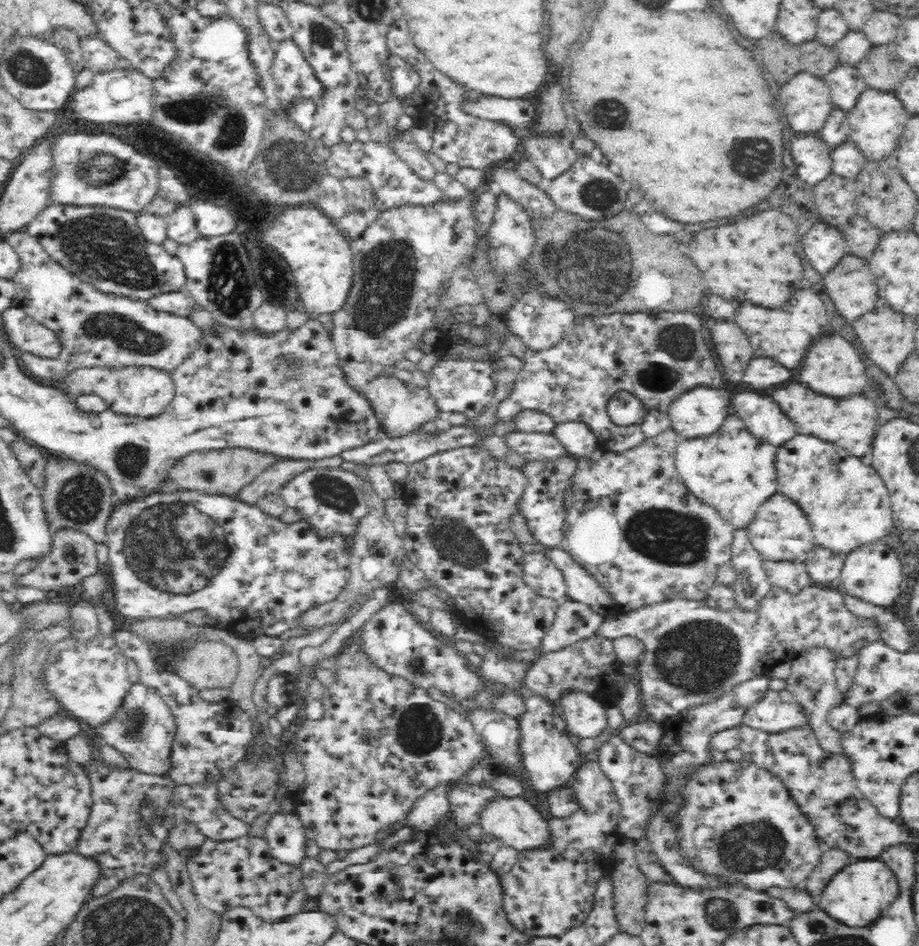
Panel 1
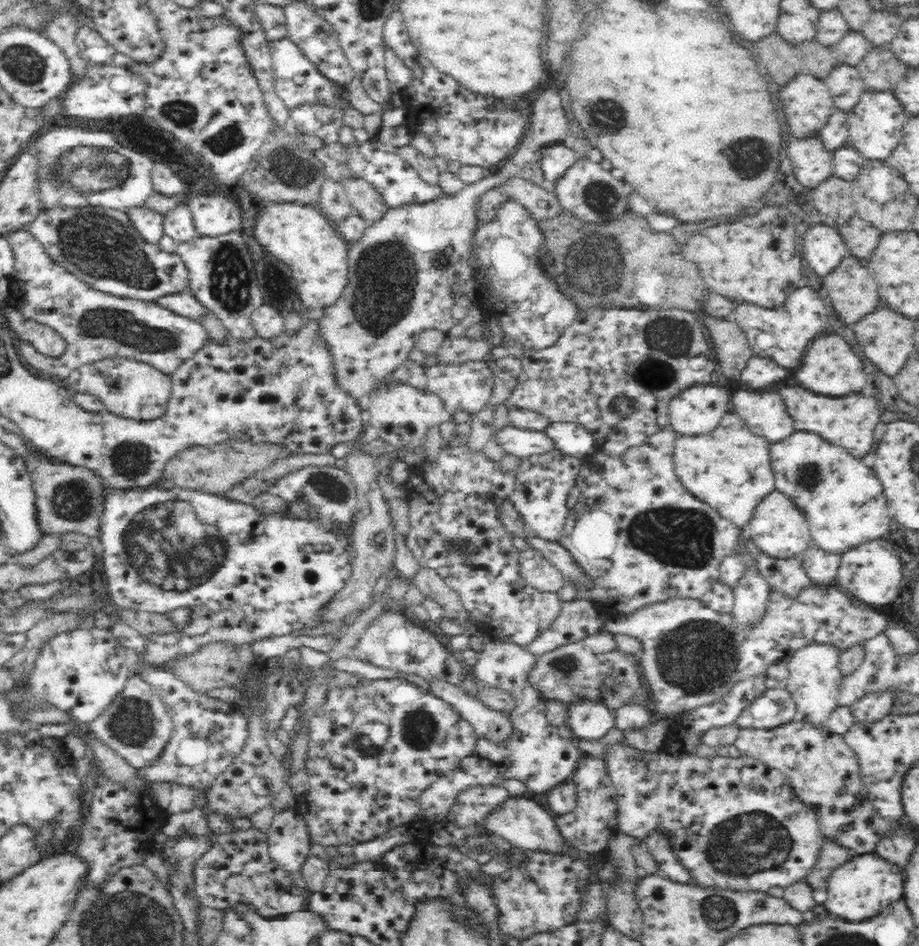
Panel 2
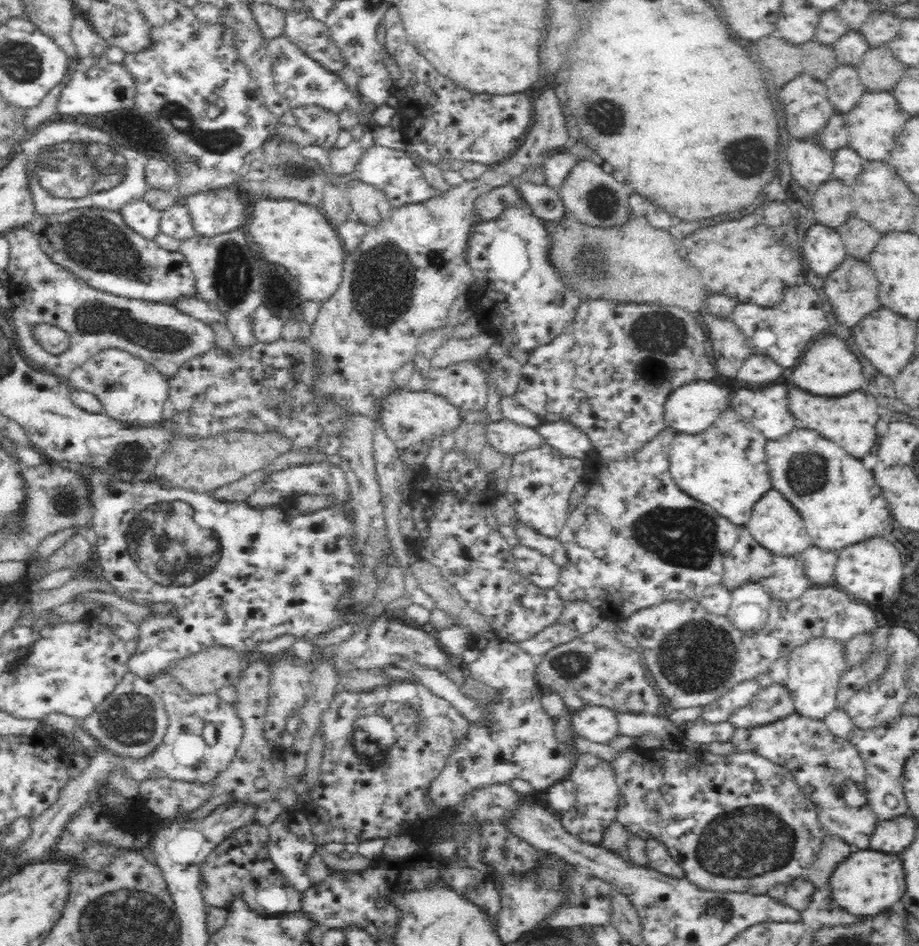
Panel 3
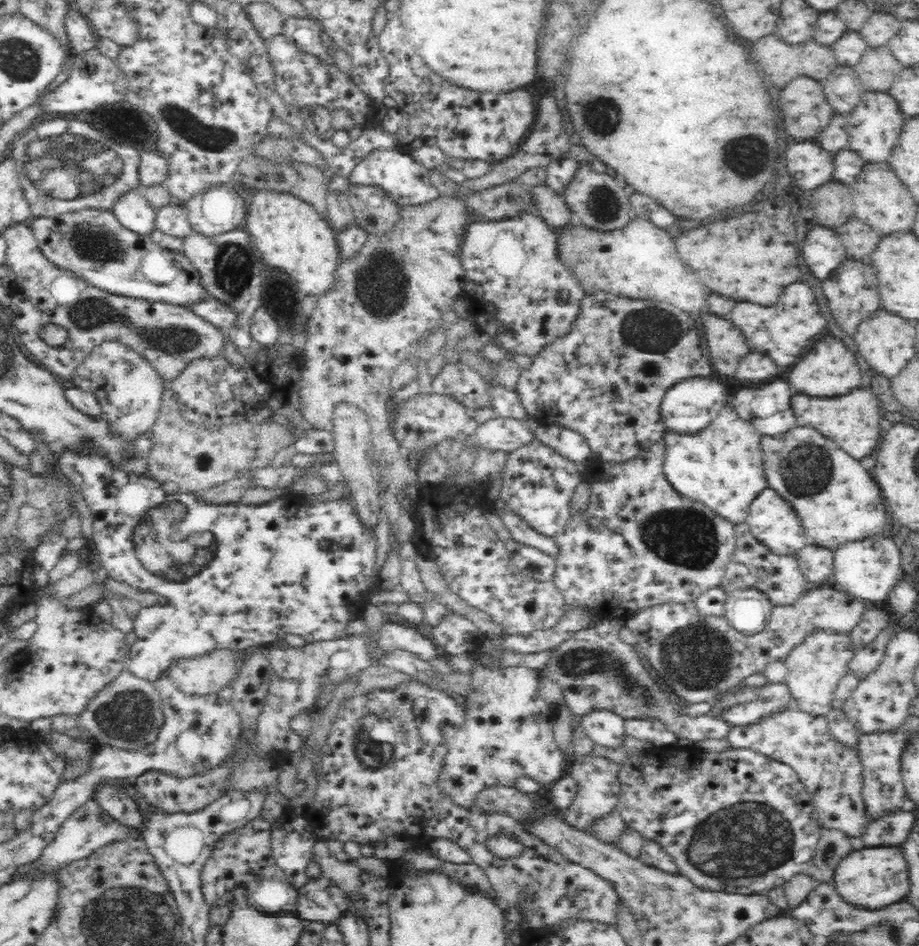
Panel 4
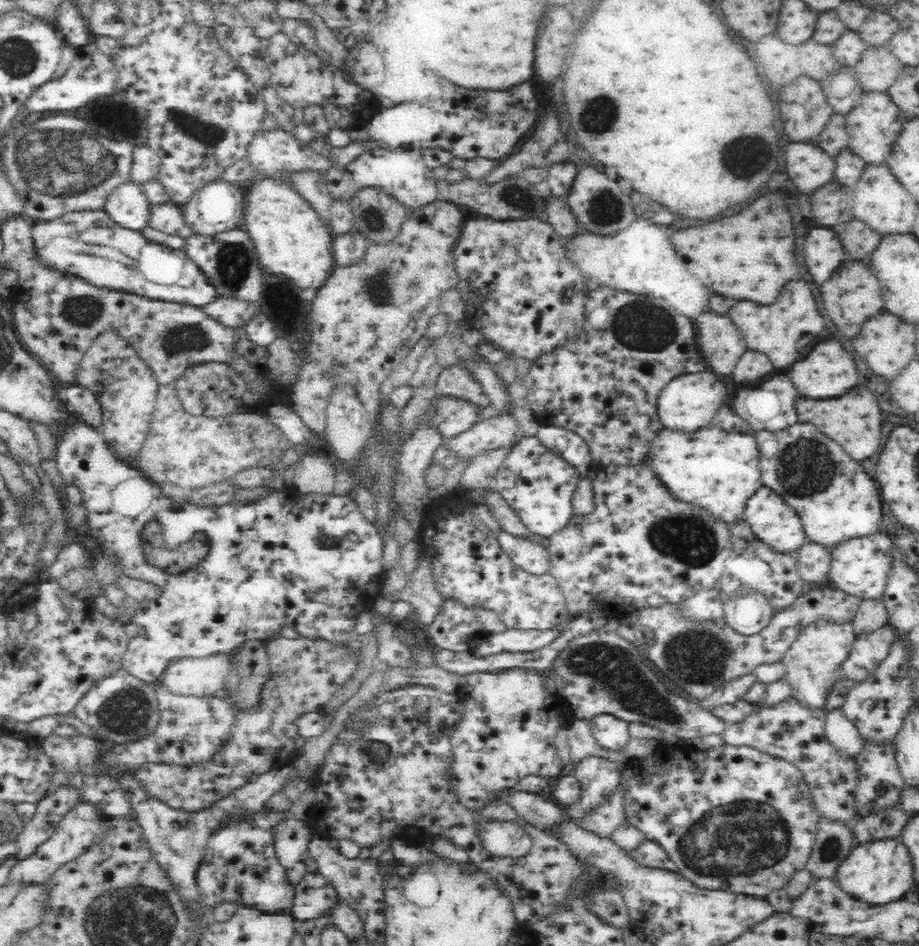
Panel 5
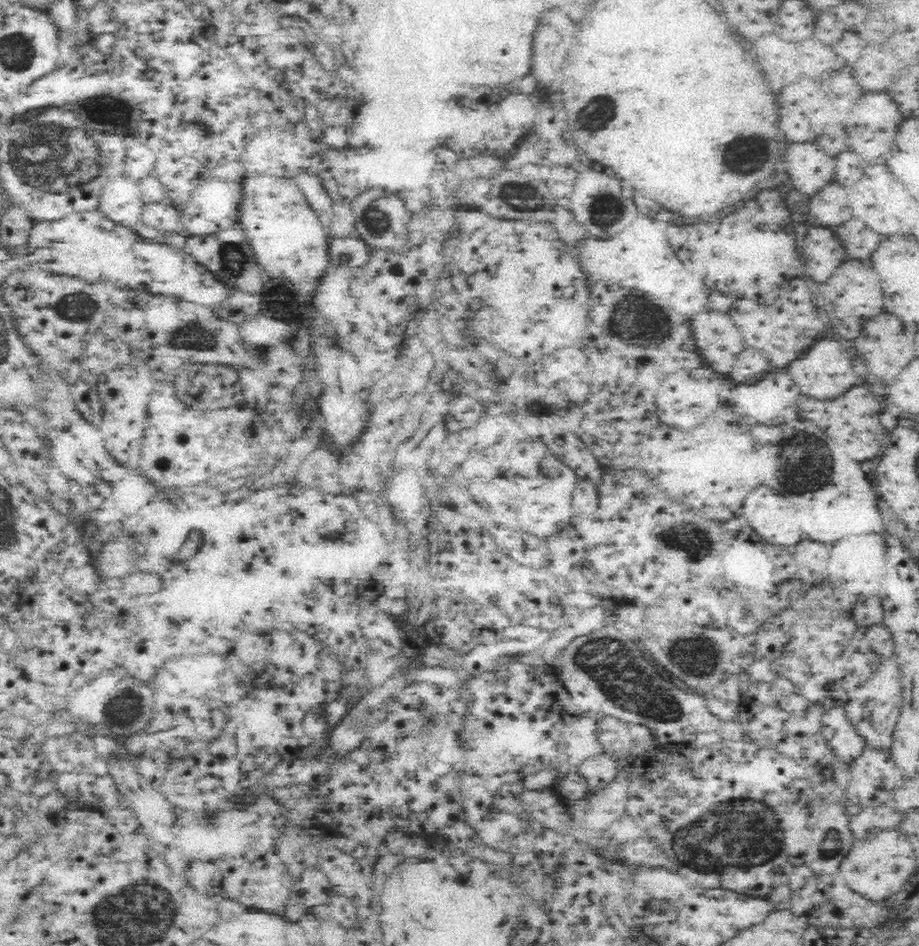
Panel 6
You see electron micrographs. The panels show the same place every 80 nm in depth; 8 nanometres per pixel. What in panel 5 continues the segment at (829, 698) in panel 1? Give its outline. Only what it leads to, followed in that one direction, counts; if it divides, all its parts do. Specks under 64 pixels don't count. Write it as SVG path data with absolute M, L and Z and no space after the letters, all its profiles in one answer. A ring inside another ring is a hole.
M816 619L799 628L797 637L780 660L788 670L786 679L794 690L791 696L794 696L805 706L823 708L824 710L827 696L833 688L833 682L829 680L829 670L834 663L838 663L847 656L856 637L855 628L856 624L852 621L838 623L828 619Z

